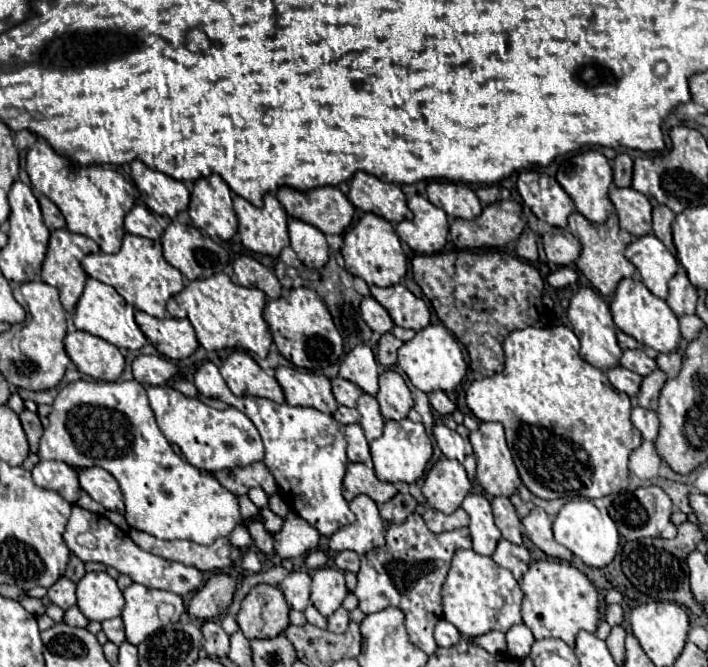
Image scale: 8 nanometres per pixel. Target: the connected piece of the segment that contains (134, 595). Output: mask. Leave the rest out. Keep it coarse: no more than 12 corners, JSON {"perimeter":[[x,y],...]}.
{"perimeter":[[131,583],[125,591],[127,641],[139,645],[161,627],[159,603],[185,611],[169,591]]}

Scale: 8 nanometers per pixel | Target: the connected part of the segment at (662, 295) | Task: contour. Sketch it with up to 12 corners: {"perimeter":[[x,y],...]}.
{"perimeter":[[653,233],[629,243],[625,257],[647,289],[667,299],[667,283],[679,267]]}

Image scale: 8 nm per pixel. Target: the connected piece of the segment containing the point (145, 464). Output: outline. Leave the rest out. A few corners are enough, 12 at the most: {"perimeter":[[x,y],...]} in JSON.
{"perimeter":[[79,379],[39,457],[99,465],[129,527],[211,545],[241,519],[173,451],[145,387]]}

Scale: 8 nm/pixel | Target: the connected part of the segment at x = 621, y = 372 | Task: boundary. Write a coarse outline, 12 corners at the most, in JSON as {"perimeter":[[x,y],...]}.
{"perimeter":[[621,367],[609,369],[611,385],[619,393],[635,397],[641,375]]}

